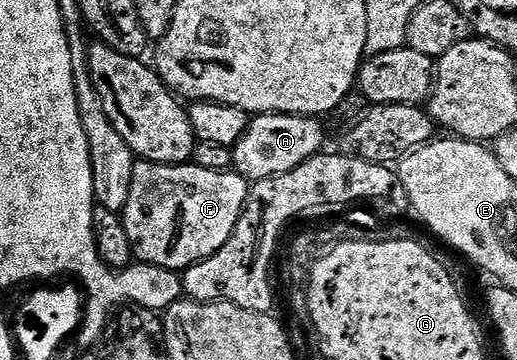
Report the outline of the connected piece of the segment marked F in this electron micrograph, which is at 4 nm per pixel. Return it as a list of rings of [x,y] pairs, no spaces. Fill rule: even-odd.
[[[194,161],[185,163],[136,162],[133,169],[133,185],[129,189],[129,201],[121,212],[123,227],[131,237],[133,255],[140,263],[152,263],[180,273],[207,259],[232,242],[231,234],[243,215],[247,203],[249,181],[238,170],[218,171],[198,167]]]

